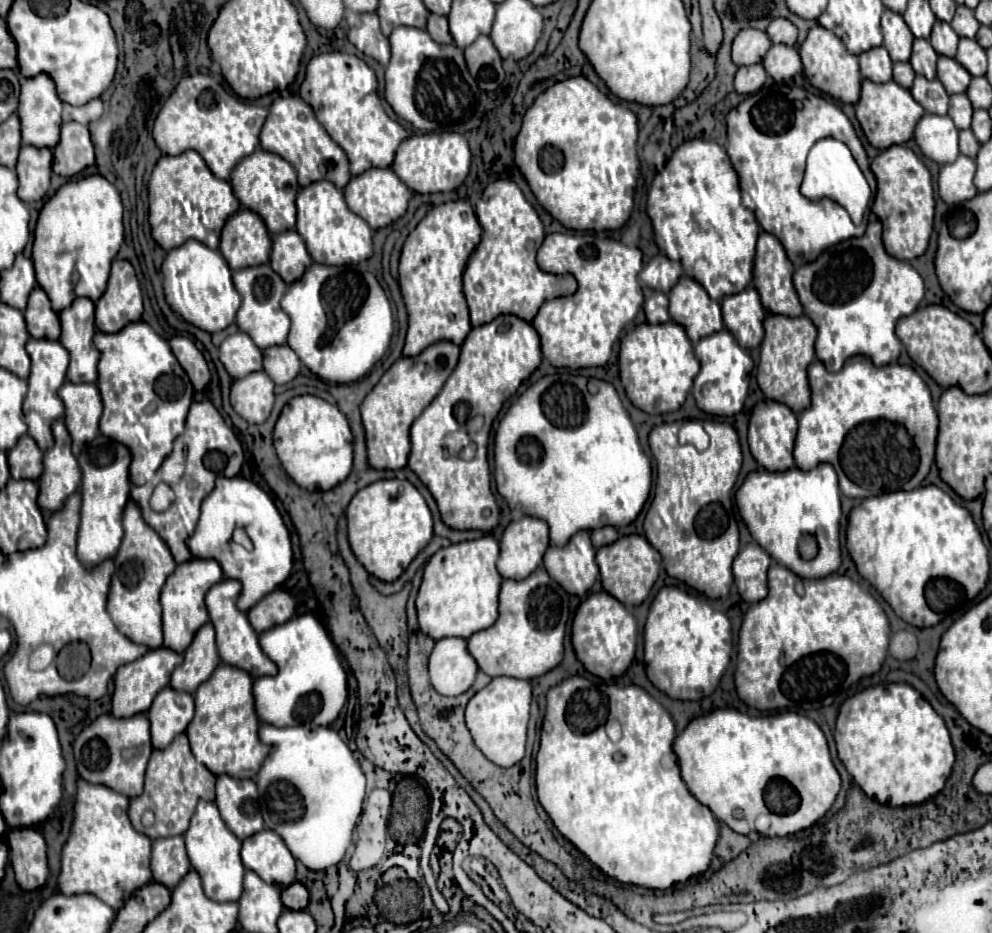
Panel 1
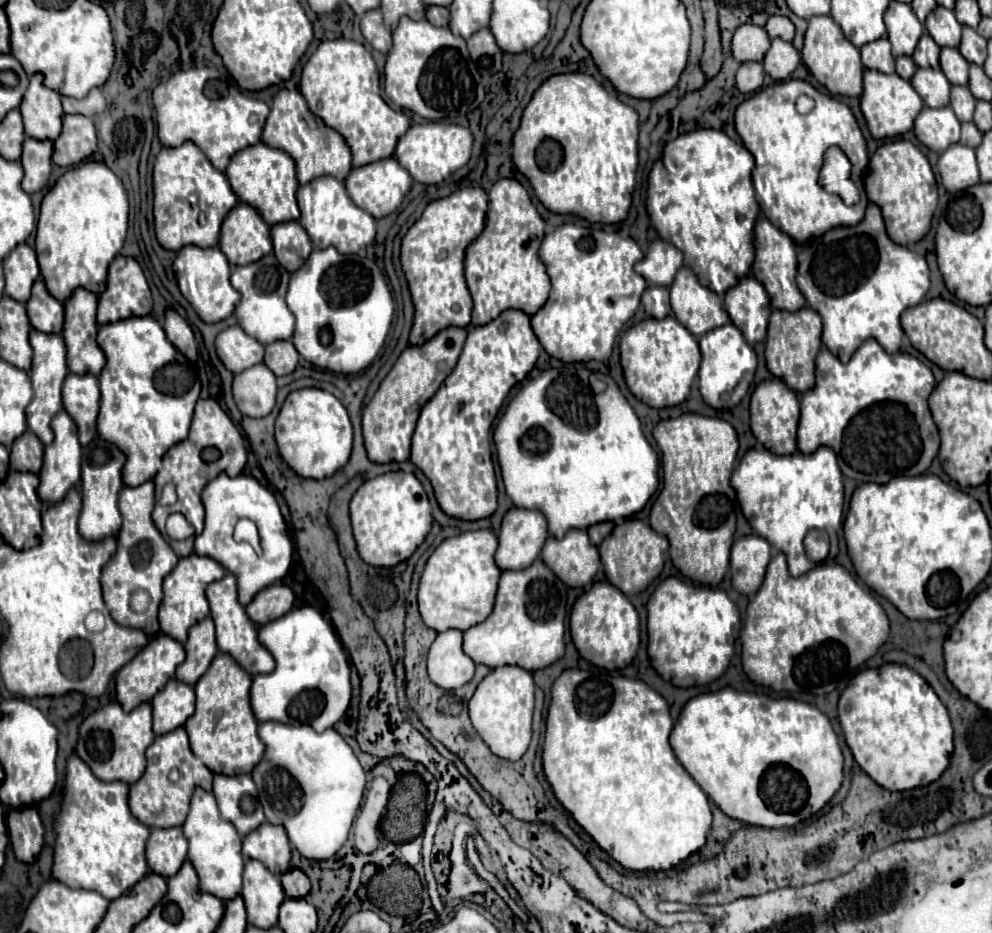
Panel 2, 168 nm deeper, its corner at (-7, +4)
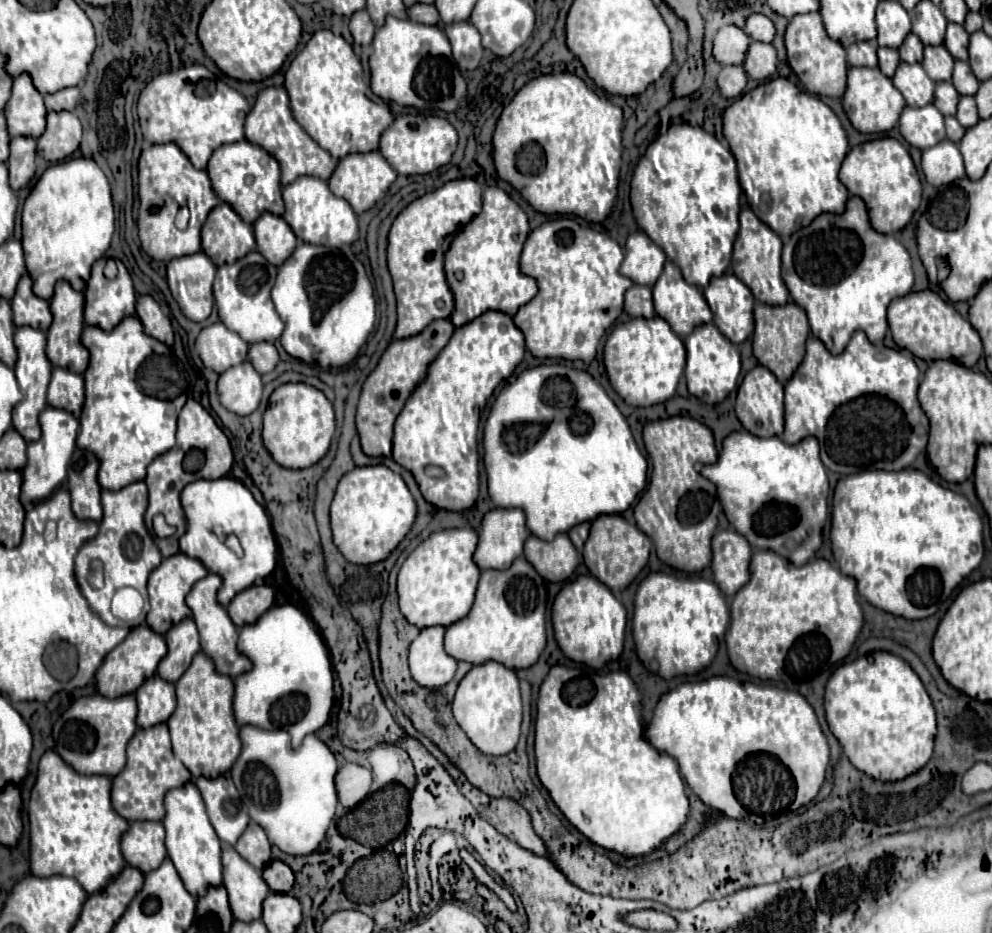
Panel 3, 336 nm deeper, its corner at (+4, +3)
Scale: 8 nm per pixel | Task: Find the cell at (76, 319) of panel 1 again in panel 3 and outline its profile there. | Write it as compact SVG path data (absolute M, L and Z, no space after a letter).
M58 281L56 283L56 293L54 299L50 301L50 309L54 315L54 321L48 329L48 345L46 345L46 355L54 367L62 367L74 373L84 373L88 367L88 351L80 341L82 329L84 329L84 295L74 291L68 281Z

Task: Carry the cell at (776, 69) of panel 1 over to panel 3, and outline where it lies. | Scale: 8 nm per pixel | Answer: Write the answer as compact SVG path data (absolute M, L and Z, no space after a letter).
M758 41L750 43L744 69L752 79L758 79L758 81L768 79L770 75L776 73L776 65L778 65L778 57L776 57L774 45L758 43Z

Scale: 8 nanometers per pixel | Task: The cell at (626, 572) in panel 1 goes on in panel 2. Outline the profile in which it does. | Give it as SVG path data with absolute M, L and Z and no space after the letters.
M625 520L623 524L617 524L613 532L601 542L599 554L607 580L617 586L625 596L633 596L643 592L651 584L651 580L659 576L659 572L663 570L663 554L667 552L667 548L667 538L657 534L649 524L641 520Z

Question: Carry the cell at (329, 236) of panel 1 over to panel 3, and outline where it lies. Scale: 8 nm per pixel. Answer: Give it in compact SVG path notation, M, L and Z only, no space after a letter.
M298 177L294 183L284 187L282 197L286 203L286 211L282 217L300 241L324 247L342 247L352 245L358 239L358 217L354 209L344 199L338 199L328 189L326 181L318 177Z

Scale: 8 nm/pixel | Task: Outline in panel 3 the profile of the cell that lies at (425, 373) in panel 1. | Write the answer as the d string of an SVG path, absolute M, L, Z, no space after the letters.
M438 319L426 327L426 331L410 337L410 339L394 339L384 355L380 357L376 369L368 375L356 411L356 429L360 437L362 451L370 457L390 457L392 455L392 437L394 437L394 421L406 405L408 397L416 391L416 387L426 379L430 363L440 355L454 333L454 325L450 319Z

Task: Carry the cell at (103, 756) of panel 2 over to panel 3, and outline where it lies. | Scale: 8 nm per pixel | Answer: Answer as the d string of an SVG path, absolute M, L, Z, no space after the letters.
M96 693L90 697L82 697L76 703L72 703L72 707L64 711L54 725L52 735L56 741L56 751L78 773L104 775L112 779L126 765L126 747L138 729L136 715L138 715L138 707L134 695L106 699Z

